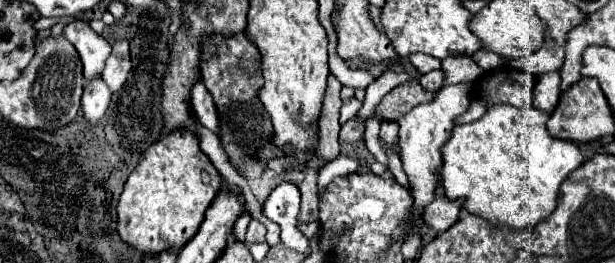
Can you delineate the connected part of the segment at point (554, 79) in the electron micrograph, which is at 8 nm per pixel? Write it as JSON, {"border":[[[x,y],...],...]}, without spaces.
{"border":[[[559,69],[547,75],[539,75],[533,91],[533,105],[537,105],[541,111],[551,113],[559,101],[561,95],[561,79]]]}

